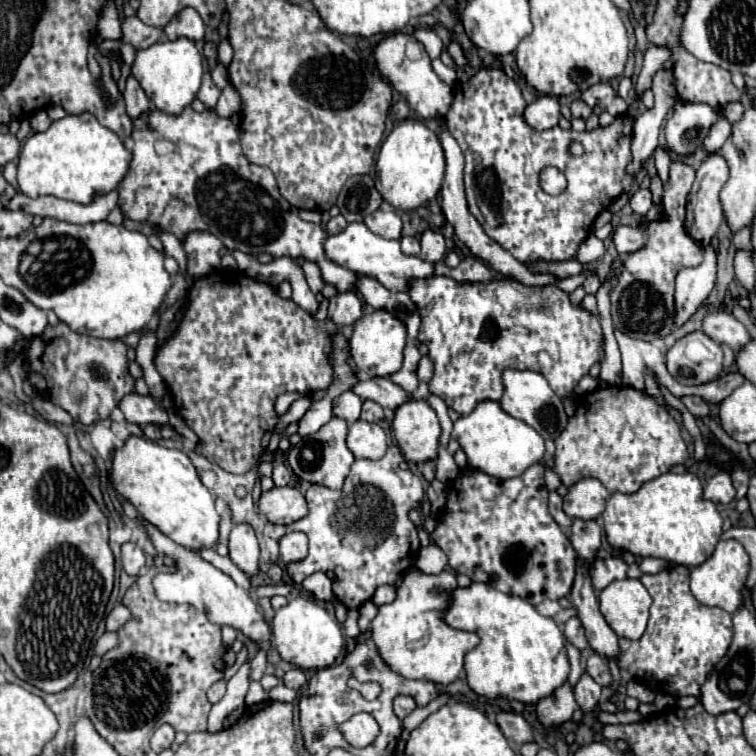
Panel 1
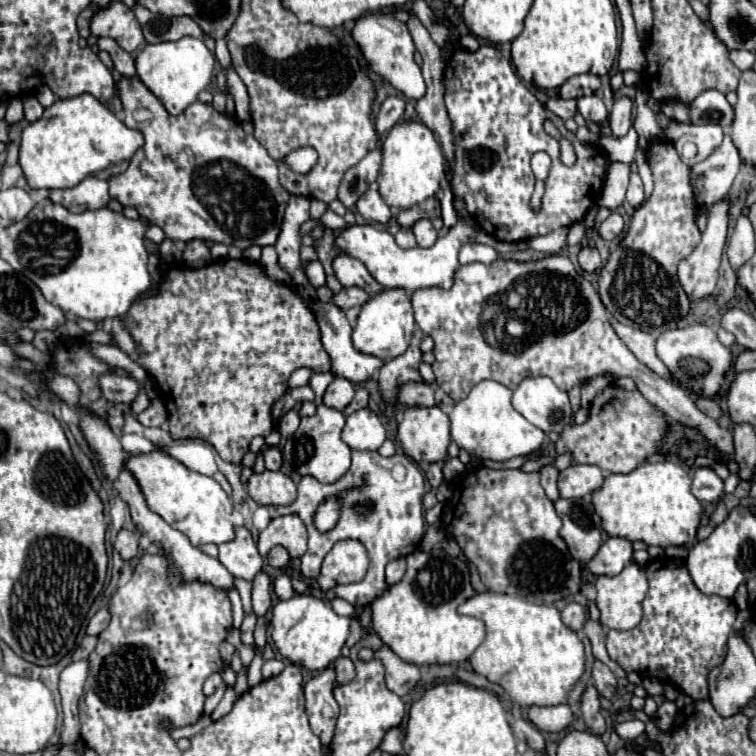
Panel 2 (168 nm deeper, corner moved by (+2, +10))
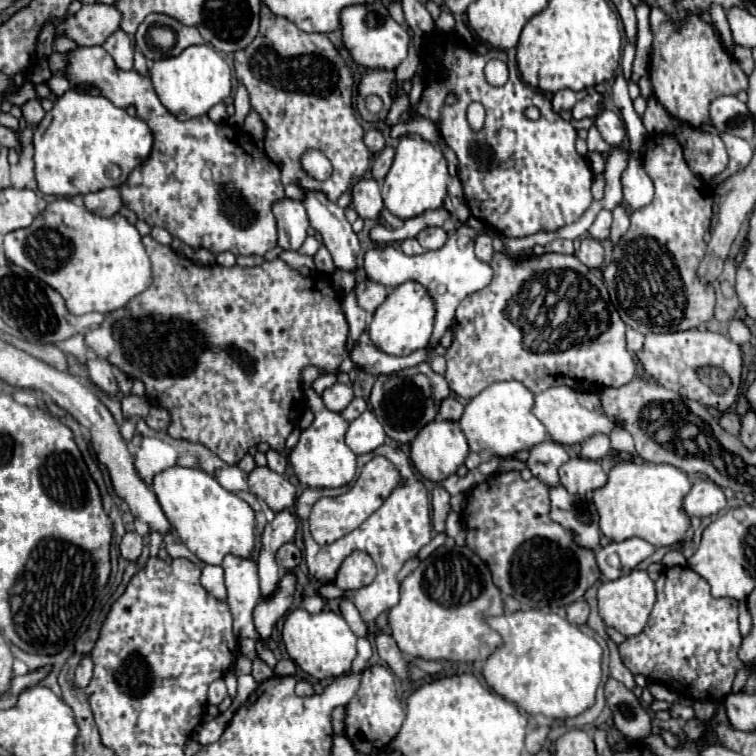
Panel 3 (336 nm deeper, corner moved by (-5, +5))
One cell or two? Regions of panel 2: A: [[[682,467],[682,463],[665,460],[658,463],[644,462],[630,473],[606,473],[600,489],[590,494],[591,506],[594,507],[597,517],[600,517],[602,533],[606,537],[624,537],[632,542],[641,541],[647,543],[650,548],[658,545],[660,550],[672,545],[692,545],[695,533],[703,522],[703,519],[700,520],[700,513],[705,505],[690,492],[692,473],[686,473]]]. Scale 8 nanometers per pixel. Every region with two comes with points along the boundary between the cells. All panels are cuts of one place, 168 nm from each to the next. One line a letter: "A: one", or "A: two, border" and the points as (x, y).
A: one

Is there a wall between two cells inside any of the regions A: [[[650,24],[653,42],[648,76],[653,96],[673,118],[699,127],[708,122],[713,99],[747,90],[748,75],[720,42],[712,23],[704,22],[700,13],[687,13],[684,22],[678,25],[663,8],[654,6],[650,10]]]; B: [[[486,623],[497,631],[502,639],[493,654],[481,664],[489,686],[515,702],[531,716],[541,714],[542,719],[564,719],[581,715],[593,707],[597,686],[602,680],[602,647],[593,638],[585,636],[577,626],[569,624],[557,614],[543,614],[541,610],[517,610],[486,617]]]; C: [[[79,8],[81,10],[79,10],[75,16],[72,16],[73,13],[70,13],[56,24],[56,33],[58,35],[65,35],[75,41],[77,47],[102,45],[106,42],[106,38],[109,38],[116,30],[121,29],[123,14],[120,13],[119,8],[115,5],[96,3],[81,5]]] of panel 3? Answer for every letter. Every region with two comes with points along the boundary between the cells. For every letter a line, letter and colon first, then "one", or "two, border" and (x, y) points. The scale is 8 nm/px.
A: one
B: one
C: one

